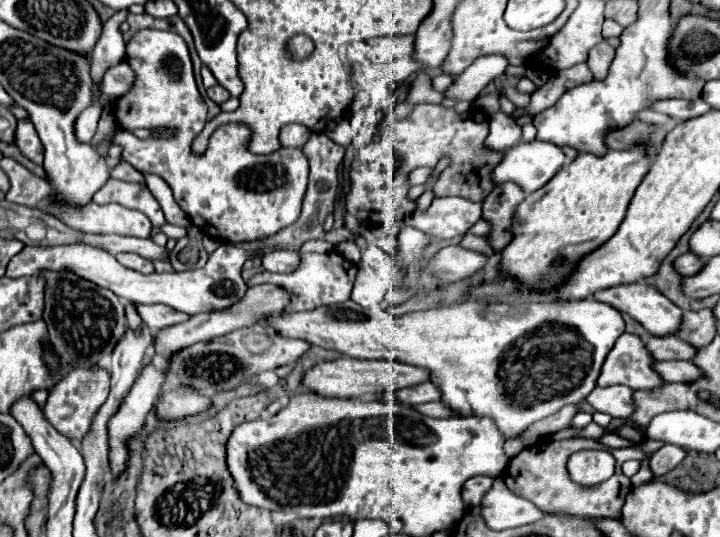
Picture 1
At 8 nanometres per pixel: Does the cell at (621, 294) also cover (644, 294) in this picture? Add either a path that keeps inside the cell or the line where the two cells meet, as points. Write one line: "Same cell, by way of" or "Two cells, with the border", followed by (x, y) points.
Same cell, by way of (633, 302)

